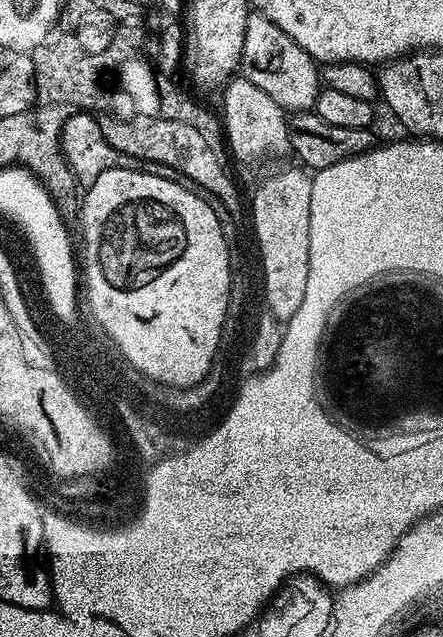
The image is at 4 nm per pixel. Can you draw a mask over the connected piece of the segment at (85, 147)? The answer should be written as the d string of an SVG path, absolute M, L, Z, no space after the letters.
M81 112L70 116L65 124L62 125L60 147L66 156L66 164L70 164L77 183L81 187L87 188L92 186L94 180L98 180L98 176L102 176L102 172L110 172L114 168L122 168L130 172L142 172L147 169L148 173L154 176L162 176L162 180L170 180L174 184L182 184L182 188L186 188L186 192L194 192L194 196L206 200L206 204L210 204L210 208L214 208L214 212L222 224L222 232L229 240L235 239L236 222L232 219L235 218L233 211L228 210L226 204L222 204L222 200L218 200L218 196L214 196L214 192L206 192L206 188L202 188L202 184L194 184L194 180L190 180L182 172L174 172L174 168L169 168L166 164L150 162L146 166L142 160L118 152L118 148L110 148L110 144L106 144L106 140L102 136L100 123L101 119L95 113Z

